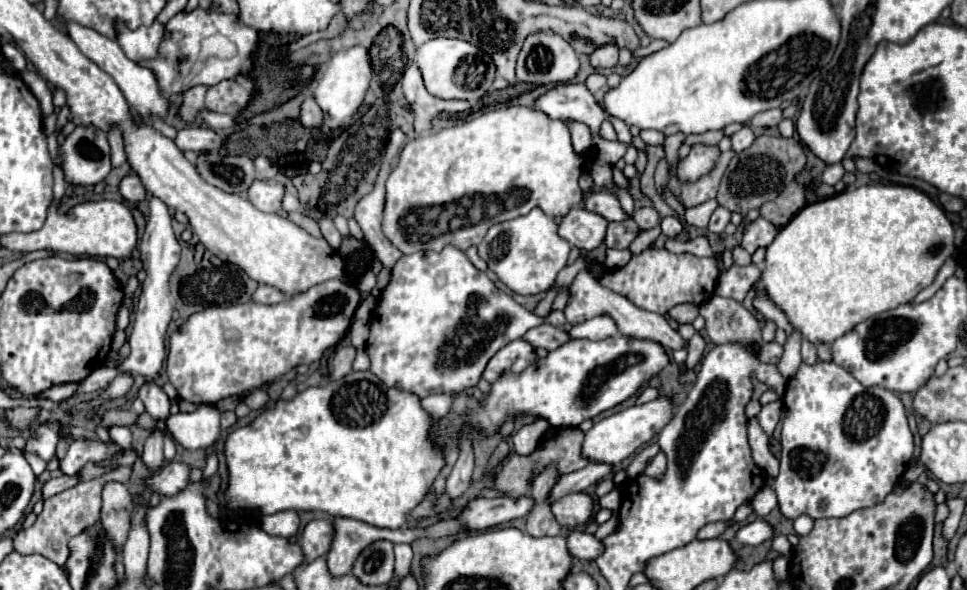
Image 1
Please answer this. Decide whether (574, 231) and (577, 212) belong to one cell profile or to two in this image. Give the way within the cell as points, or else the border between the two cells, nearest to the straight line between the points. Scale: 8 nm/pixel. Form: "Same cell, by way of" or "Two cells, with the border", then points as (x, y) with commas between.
Same cell, by way of (567, 221)

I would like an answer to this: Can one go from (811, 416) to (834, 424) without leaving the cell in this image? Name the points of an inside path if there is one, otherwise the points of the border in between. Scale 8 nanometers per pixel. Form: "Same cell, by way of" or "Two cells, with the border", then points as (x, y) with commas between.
Same cell, by way of (823, 419)

